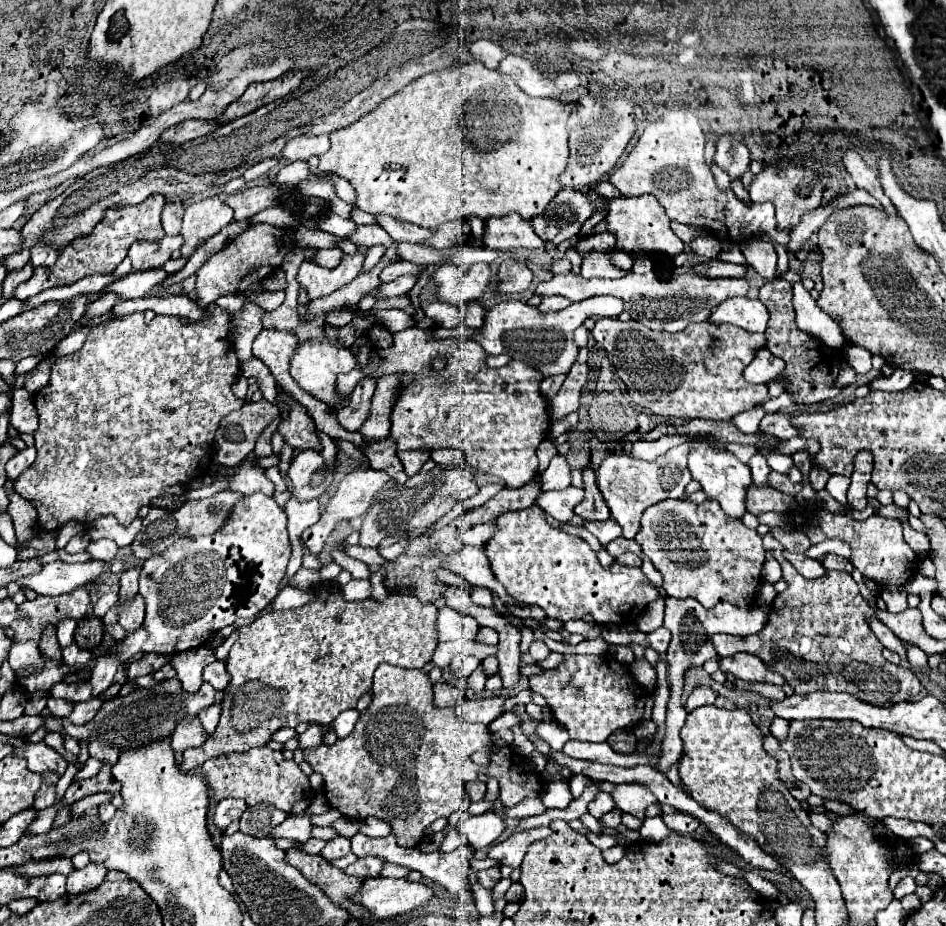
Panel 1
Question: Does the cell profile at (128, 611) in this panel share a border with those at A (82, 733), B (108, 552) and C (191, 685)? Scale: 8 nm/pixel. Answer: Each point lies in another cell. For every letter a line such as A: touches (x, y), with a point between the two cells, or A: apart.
A: apart
B: apart
C: apart

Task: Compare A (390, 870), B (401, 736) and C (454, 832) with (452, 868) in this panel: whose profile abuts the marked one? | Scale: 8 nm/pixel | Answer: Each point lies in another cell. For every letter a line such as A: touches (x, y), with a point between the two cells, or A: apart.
A: touches (398, 864)
B: touches (399, 844)
C: touches (452, 850)

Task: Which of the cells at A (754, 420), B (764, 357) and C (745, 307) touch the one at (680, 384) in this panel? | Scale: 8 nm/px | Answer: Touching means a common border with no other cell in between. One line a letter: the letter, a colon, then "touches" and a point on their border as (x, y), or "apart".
A: touches (747, 410)
B: touches (747, 366)
C: touches (736, 326)

